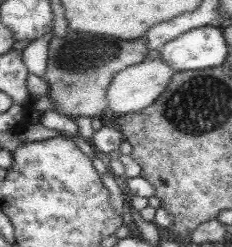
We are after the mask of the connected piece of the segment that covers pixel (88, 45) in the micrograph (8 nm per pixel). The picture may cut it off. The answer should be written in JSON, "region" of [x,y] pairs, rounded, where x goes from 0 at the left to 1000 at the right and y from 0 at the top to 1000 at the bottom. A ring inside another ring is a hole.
{"region":[[[284,113],[284,134],[263,154],[228,146],[207,178],[207,247],[185,320],[207,332],[211,368],[194,385],[241,421],[241,453],[276,466],[280,482],[310,474],[418,474],[461,433],[457,372],[470,336],[496,296],[526,287],[539,271],[603,255],[625,239],[642,202],[621,146],[560,166],[470,154],[461,142],[405,142],[397,134],[345,134]]]}

